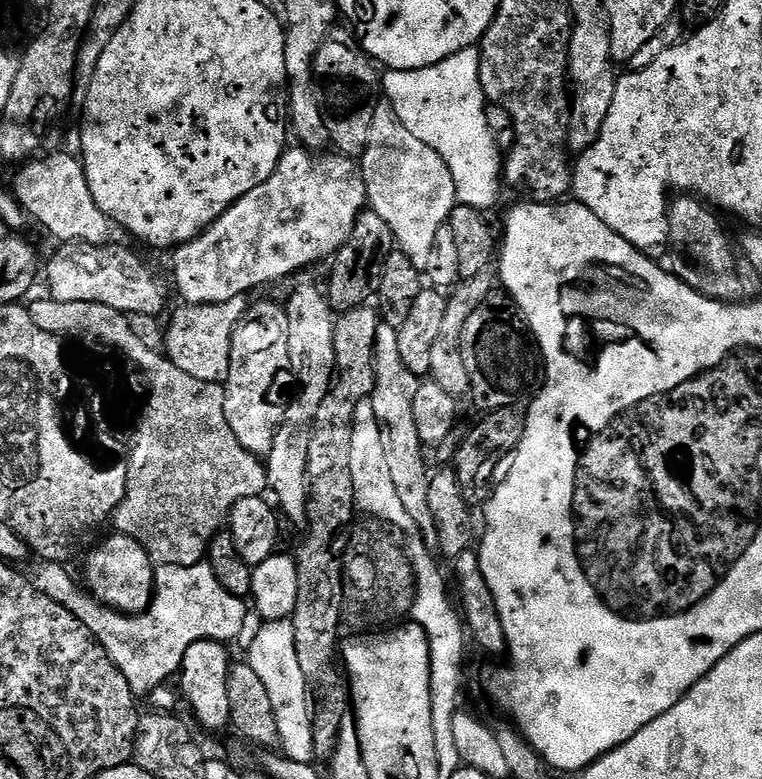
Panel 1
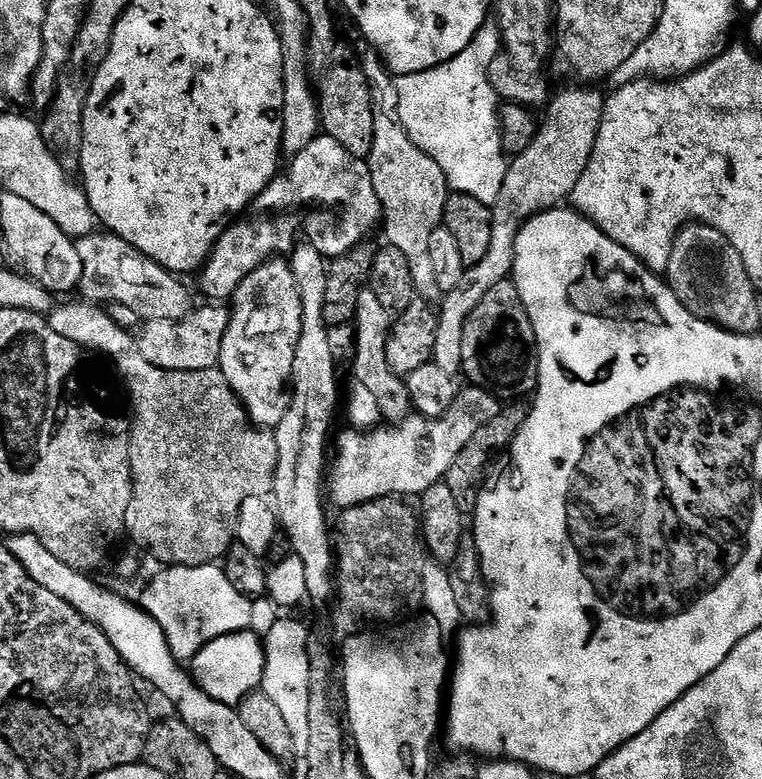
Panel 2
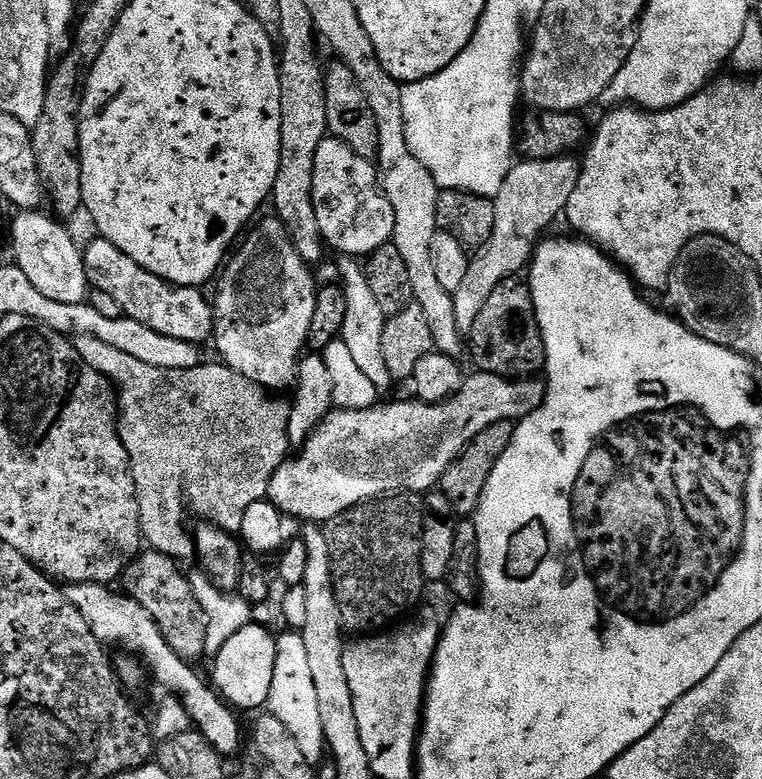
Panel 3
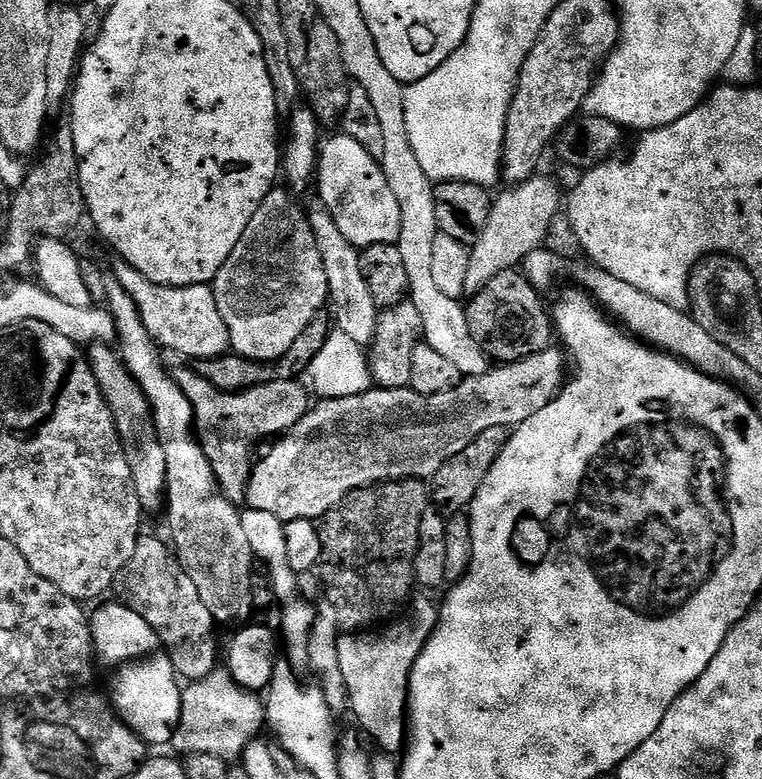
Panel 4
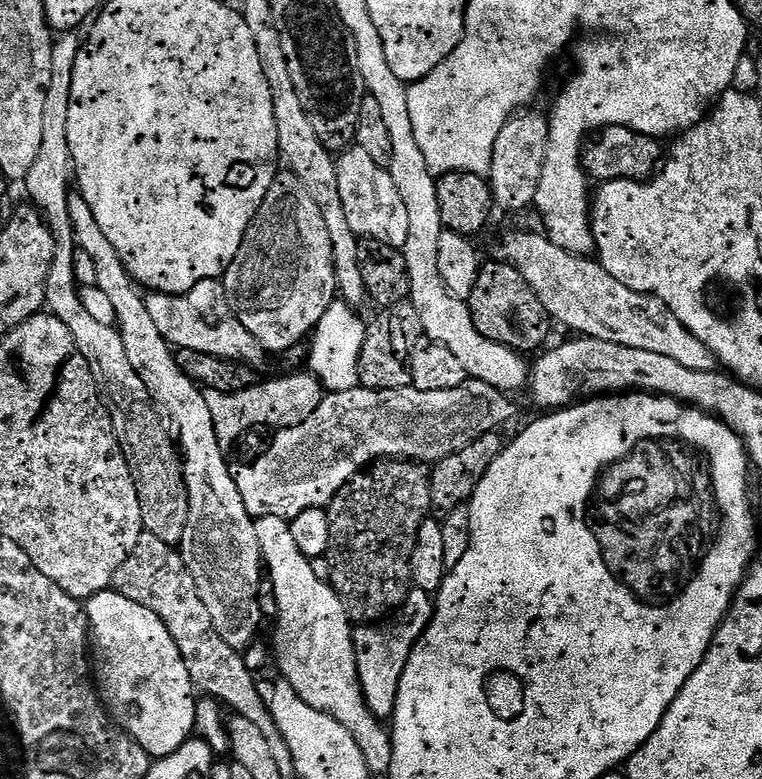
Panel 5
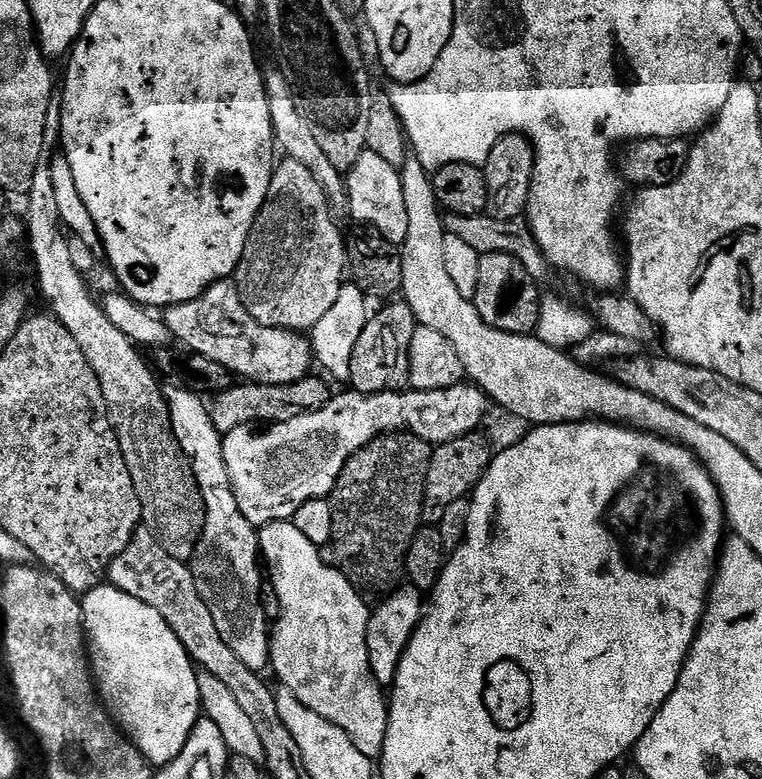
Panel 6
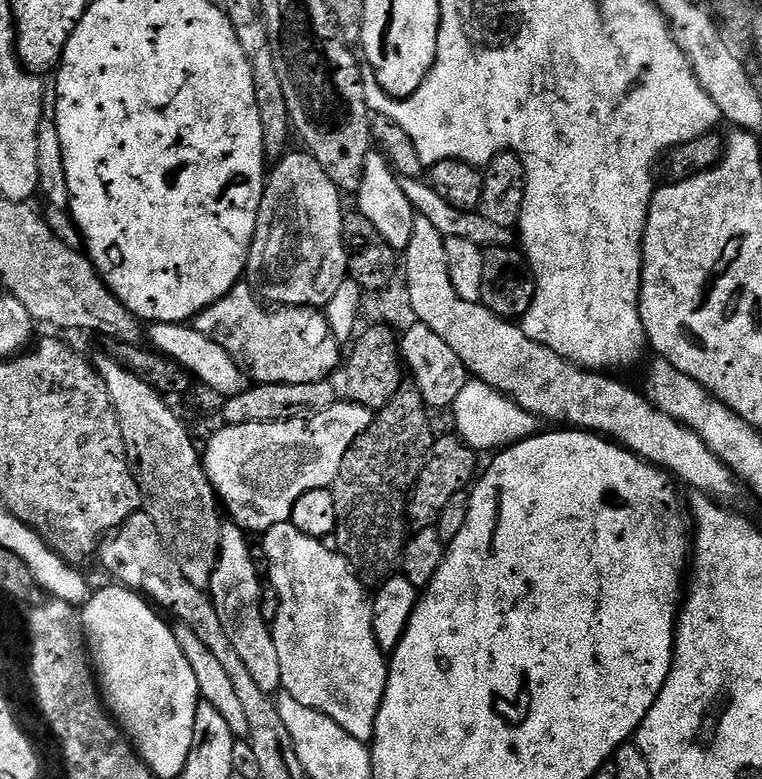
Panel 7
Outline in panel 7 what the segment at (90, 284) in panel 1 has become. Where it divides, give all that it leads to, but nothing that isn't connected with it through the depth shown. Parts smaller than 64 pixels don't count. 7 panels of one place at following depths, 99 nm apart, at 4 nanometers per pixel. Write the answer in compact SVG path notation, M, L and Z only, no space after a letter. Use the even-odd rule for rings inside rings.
M247 282L234 285L221 300L214 302L206 311L198 313L194 327L202 334L208 335L218 346L222 346L247 379L256 384L305 384L328 380L331 372L342 364L342 344L331 332L325 313L321 309L284 306L279 310L269 310L252 285Z

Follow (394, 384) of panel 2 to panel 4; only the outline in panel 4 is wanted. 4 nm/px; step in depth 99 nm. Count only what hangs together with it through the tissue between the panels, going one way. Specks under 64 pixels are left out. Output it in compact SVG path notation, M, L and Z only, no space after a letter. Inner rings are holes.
M323 206L317 208L317 212L314 210L308 212L308 221L312 224L318 250L322 253L322 266L326 266L328 299L334 313L335 327L354 338L358 344L371 345L381 309L376 307L374 297L370 294L370 286L366 286L366 278L362 278L360 252L346 240L342 230L338 230L338 222L329 214L328 209Z

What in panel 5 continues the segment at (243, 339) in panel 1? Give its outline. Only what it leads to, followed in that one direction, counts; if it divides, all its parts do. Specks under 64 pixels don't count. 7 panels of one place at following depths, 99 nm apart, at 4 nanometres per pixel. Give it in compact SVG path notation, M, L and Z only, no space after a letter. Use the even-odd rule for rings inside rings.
M281 171L274 178L270 190L266 190L266 198L262 198L262 206L258 206L258 214L254 214L246 230L246 238L242 238L242 246L238 246L234 262L230 262L224 271L222 283L238 322L242 322L242 326L246 326L246 330L258 338L268 354L283 354L288 348L307 341L327 308L337 299L334 248L330 246L330 233L322 219L322 210L318 210L318 202L310 198L310 190L298 182L293 172Z

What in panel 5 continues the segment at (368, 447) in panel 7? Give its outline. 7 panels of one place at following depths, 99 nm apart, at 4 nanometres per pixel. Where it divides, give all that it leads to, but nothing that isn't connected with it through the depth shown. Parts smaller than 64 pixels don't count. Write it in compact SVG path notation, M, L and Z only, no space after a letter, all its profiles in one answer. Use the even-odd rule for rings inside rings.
M378 460L369 464L346 486L342 486L342 490L338 490L336 497L328 504L330 546L326 557L327 575L332 589L339 594L353 621L379 622L406 602L414 587L410 566L414 538L418 538L418 526L422 526L422 522L429 519L433 511L430 502L431 481L432 474L427 464L414 460Z

